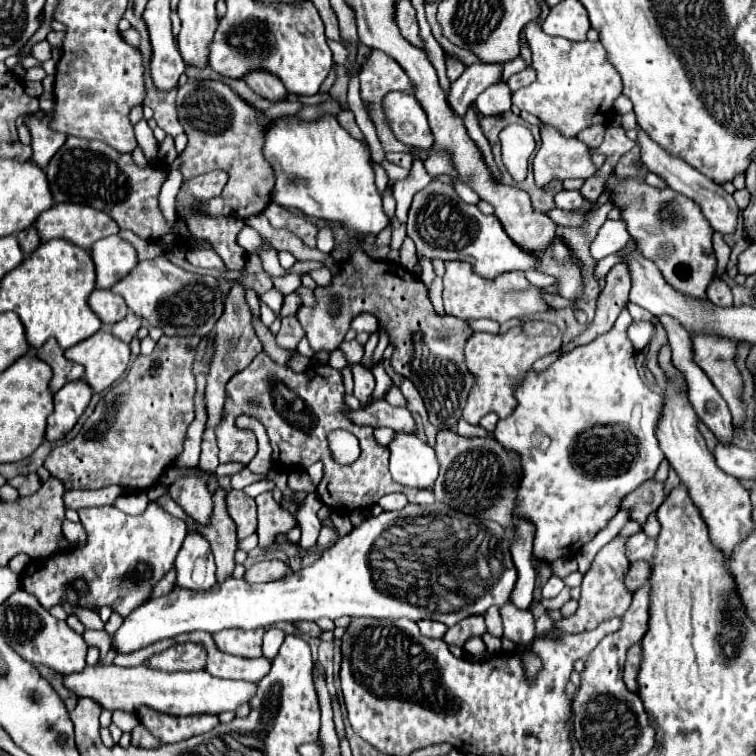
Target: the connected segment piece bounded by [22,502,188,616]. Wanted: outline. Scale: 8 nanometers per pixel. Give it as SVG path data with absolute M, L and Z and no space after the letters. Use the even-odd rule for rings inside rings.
M150 502L146 512L140 516L128 516L120 512L112 512L114 504L110 506L96 506L96 508L80 508L80 522L88 532L88 540L84 548L74 548L74 550L64 550L56 552L48 560L36 560L30 562L30 566L22 574L22 586L34 594L44 608L50 608L54 604L60 604L62 598L66 598L66 586L72 584L76 578L84 578L88 582L88 594L78 598L80 606L110 606L114 612L128 616L136 606L144 604L148 600L148 594L152 586L174 568L174 558L182 546L184 536L188 534L188 528L182 520L176 520L172 514L164 512L164 508L158 502Z

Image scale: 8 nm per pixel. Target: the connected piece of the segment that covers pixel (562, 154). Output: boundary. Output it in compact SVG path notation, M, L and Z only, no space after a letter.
M542 126L542 148L534 156L536 186L550 184L552 180L590 178L596 166L590 160L588 146L578 138L564 138L550 126Z

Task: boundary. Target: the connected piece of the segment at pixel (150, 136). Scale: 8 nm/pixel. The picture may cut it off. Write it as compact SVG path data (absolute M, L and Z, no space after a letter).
M140 120L136 126L134 126L134 132L136 132L136 140L138 140L138 146L144 150L144 156L148 162L156 162L158 160L158 142L154 138L154 132L152 128L148 126L146 120Z

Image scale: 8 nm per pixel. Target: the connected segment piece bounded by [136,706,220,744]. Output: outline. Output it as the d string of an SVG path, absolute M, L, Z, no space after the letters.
M140 706L138 708L138 720L146 726L148 732L152 732L158 740L164 744L180 742L186 738L192 738L196 734L210 732L220 724L218 716L212 714L200 714L200 716L168 716L164 712L156 712L154 708Z

